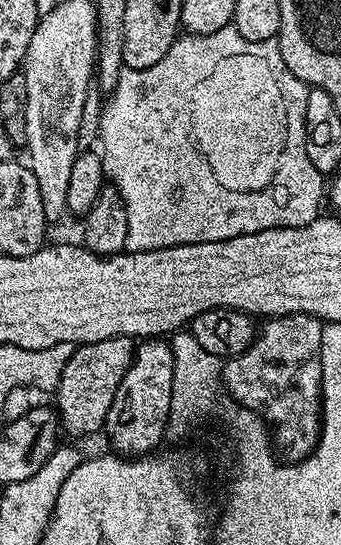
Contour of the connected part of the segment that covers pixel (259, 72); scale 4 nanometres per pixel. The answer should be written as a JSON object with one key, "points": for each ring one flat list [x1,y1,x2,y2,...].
{"points":[[234,24,227,25,221,31,213,31,209,35,180,35,176,37,173,47,169,47,169,51,165,55,165,59,161,59,157,63,153,63,153,67,145,67,144,69,124,68,123,73,117,79,117,87,110,90,108,97,111,98,106,98,103,107,103,114,101,115,98,144,101,147,103,145,103,149,101,148,103,172,109,178,110,184,114,185,115,190,117,190,121,195,121,199,125,203,127,214,129,215,127,249,131,251,142,251,144,249,168,249,174,245,196,245,202,241,224,241,225,239,240,237,246,233,256,233,257,231,265,231,266,229,301,227,302,225,313,223,315,218,320,216,321,213,319,204,321,204,322,201,324,204,325,201,325,177,324,174,317,171,317,167,313,167,313,163,309,163,309,154,305,152,305,103,307,102,308,88,307,84,293,75,293,71,289,71,289,67,285,67,285,59,281,59,278,40,250,41,238,33]]}

